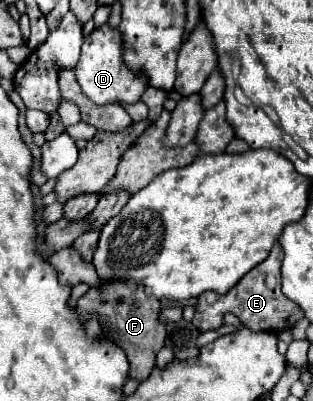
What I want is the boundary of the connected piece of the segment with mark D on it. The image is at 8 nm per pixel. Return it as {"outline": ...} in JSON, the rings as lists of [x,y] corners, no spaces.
{"outline":[[[102,25],[94,29],[82,45],[80,61],[76,65],[76,81],[82,89],[82,93],[94,103],[94,105],[126,105],[140,101],[142,93],[146,91],[144,77],[136,77],[136,73],[128,71],[128,67],[120,59],[120,33],[116,29],[110,29],[108,25]]]}

